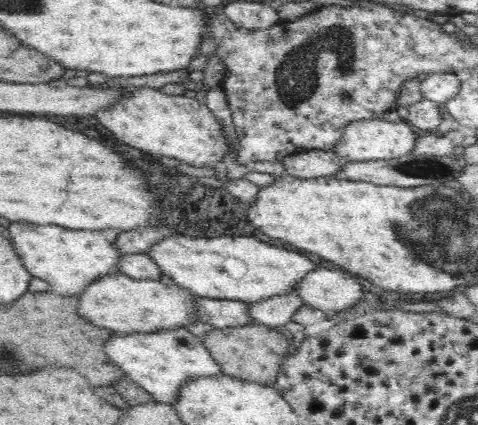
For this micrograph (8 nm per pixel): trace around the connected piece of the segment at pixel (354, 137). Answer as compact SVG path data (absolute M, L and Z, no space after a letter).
M372 119L352 123L350 127L346 127L342 142L333 149L350 161L392 160L414 153L418 148L419 138L412 126L408 126L407 121L389 122L385 119Z

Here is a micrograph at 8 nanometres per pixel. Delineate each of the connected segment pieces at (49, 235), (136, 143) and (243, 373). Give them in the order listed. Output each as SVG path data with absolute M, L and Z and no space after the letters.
M11 223L7 229L14 239L14 245L23 257L23 263L36 277L50 283L54 291L70 299L84 295L88 287L98 283L100 279L122 273L124 250L120 249L119 238L124 234L123 228L102 228L100 231L75 230L56 225L38 225L32 223Z
M158 89L144 92L130 98L110 111L104 111L97 119L124 144L144 150L148 154L156 154L172 163L190 164L198 168L223 169L222 160L234 150L236 160L240 163L242 137L237 133L236 143L224 136L224 126L214 116L214 112L205 104L201 104L194 95L168 96L160 94Z
M260 324L229 329L216 328L203 338L211 355L219 361L226 375L245 383L270 384L280 390L277 387L279 376L286 371L286 360L293 352L288 333Z

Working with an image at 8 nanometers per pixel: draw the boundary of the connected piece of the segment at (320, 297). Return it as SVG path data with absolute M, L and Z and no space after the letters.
M320 268L303 280L299 295L324 313L344 313L366 298L366 290L360 280L350 274Z

